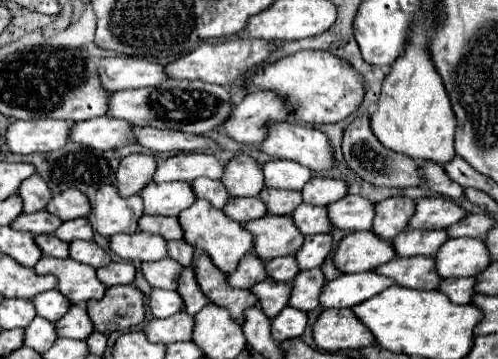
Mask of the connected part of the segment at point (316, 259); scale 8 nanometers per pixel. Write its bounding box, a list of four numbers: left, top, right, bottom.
[296,235,332,269]

